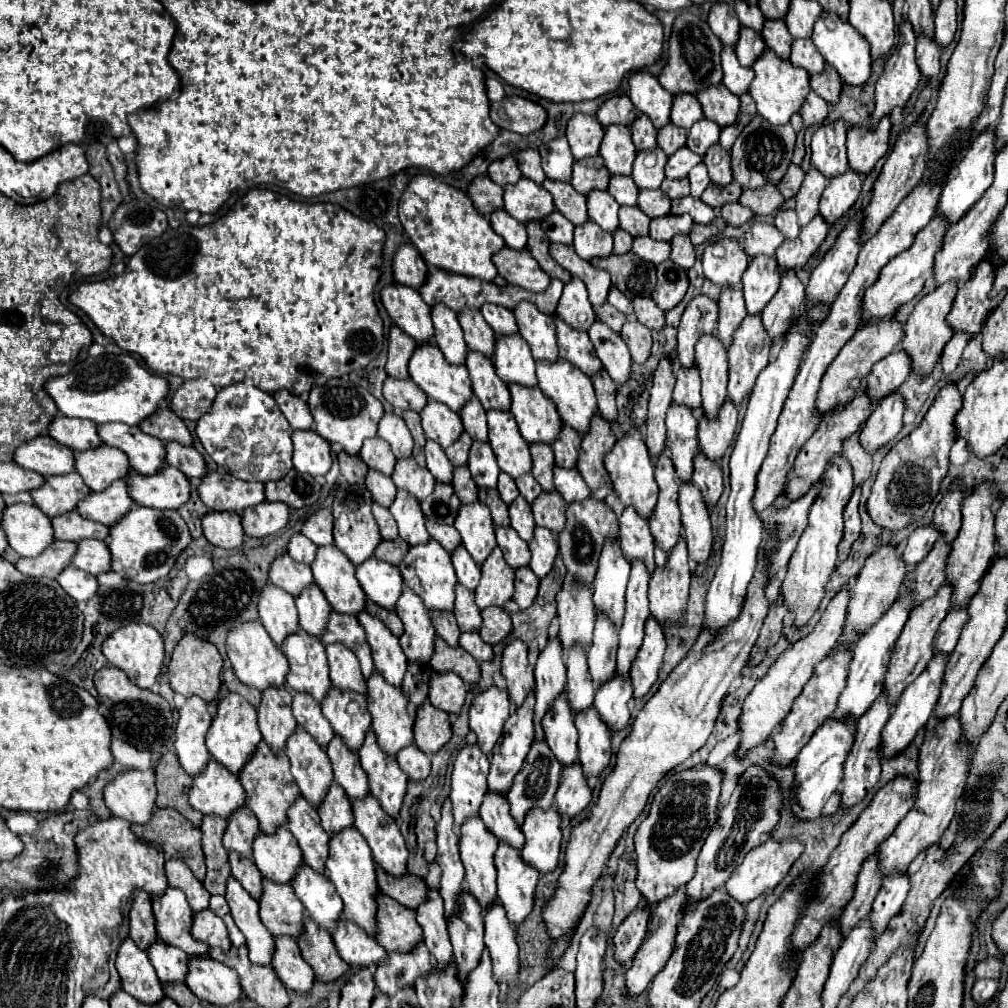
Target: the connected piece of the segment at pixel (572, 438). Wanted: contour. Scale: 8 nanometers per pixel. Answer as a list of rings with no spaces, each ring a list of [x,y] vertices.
[[[565,425],[561,435],[557,437],[557,441],[551,447],[555,453],[557,467],[565,467],[565,469],[577,467],[579,447],[581,447],[581,435],[577,431],[573,431],[569,425]]]

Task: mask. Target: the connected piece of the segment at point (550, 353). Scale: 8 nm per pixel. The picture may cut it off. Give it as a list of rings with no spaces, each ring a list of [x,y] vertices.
[[[531,303],[517,305],[513,313],[517,317],[519,335],[529,343],[535,361],[555,363],[559,359],[559,345],[553,315],[541,313]]]

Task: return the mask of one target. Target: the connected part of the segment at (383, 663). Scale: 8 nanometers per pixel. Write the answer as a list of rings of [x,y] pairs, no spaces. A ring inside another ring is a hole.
[[[363,611],[357,619],[367,631],[375,669],[383,675],[383,679],[389,685],[401,689],[403,677],[405,677],[405,671],[409,665],[407,665],[407,657],[399,645],[399,639],[379,619],[367,615],[367,611]]]

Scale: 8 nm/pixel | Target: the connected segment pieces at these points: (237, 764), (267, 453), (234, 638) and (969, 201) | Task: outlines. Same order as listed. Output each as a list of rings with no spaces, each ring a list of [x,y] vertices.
[[[229,693],[219,701],[217,717],[207,731],[207,749],[215,761],[219,761],[233,775],[241,775],[243,767],[253,759],[257,745],[261,743],[261,733],[257,727],[257,711],[237,693]]]
[[[235,383],[219,389],[211,411],[197,421],[195,433],[211,459],[243,481],[281,481],[293,467],[293,429],[279,413],[273,395],[255,385]]]
[[[259,621],[243,623],[243,625],[237,625],[235,629],[231,629],[231,633],[227,635],[227,655],[231,659],[237,679],[241,683],[245,683],[247,687],[253,687],[263,693],[271,687],[279,689],[287,683],[289,661],[281,653],[281,649],[275,649],[275,643],[271,641],[271,637],[267,637],[267,631],[263,629],[263,625],[259,625]]]
[[[985,129],[983,133],[979,133],[979,137],[973,137],[971,141],[971,147],[967,149],[965,157],[961,157],[957,161],[957,165],[953,167],[953,171],[949,173],[947,177],[947,183],[941,191],[941,203],[939,203],[939,209],[937,213],[941,215],[947,215],[949,223],[955,223],[959,221],[959,217],[973,205],[977,203],[977,199],[989,189],[989,185],[993,183],[993,173],[995,173],[995,155],[997,155],[997,147],[995,147],[995,141],[997,141],[997,133],[995,129]]]

